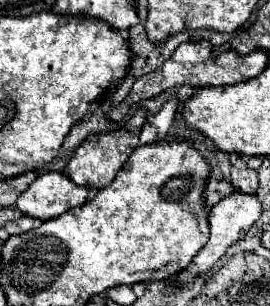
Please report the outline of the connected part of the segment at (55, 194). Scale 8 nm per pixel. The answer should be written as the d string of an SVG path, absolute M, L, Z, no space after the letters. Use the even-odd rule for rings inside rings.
M48 172L38 176L26 192L16 200L18 208L40 220L50 220L88 200L90 188L76 186L64 172Z

